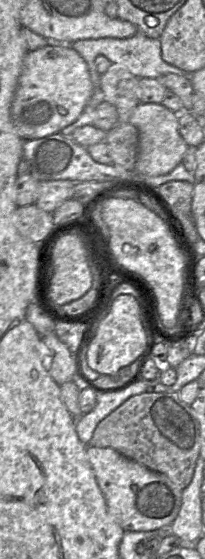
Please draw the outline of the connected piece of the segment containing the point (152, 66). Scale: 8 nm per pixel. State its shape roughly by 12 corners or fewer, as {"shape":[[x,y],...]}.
{"shape":[[128,38],[82,39],[69,45],[89,71],[103,55],[135,77],[188,75],[161,57],[159,39]]}

